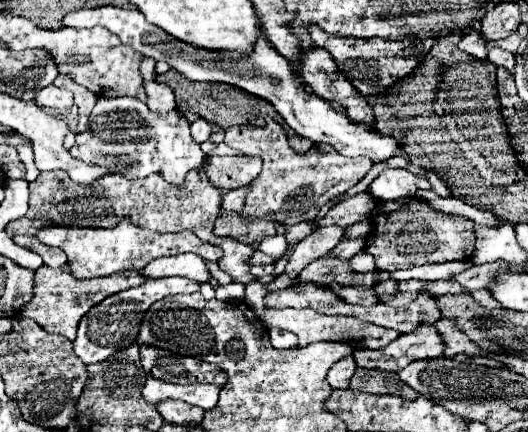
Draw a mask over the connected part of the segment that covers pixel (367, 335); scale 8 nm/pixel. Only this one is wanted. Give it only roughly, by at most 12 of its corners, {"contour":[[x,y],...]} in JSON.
{"contour":[[267,308],[267,328],[299,338],[297,348],[335,340],[377,350],[399,332],[309,308]]}

